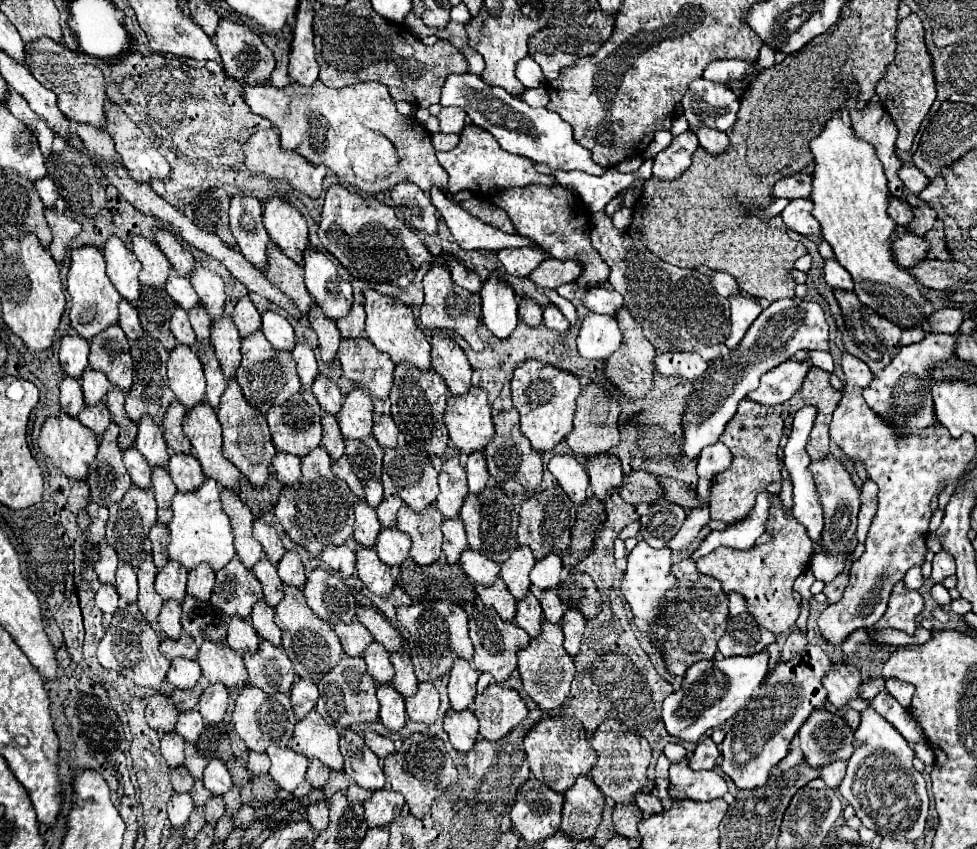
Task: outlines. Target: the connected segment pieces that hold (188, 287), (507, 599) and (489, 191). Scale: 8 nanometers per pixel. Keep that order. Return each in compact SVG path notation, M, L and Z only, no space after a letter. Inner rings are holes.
M172 270L170 276L168 276L166 292L168 292L170 298L172 298L180 308L184 308L186 312L190 312L192 308L198 308L198 304L200 304L200 300L198 300L198 296L196 296L196 292L194 292L190 280L178 276L174 270Z
M498 578L492 586L476 586L476 594L482 598L484 606L494 608L504 622L512 622L516 616L516 600L508 592L506 584Z
M468 124L462 132L460 144L454 150L448 152L436 152L438 162L444 166L448 172L448 190L450 192L460 192L460 190L470 190L474 196L480 198L492 198L496 192L506 190L506 188L526 188L532 184L542 184L542 186L556 186L554 176L544 176L542 172L534 170L534 162L510 154L500 148L500 144L490 136L490 132L484 132L484 128L476 124Z

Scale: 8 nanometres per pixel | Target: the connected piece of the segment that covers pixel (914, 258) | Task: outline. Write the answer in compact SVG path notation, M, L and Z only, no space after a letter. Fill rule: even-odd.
M898 226L896 234L892 236L892 250L894 250L896 262L902 268L912 268L912 266L920 264L922 260L926 260L928 250L930 250L930 242L926 238L914 236L912 232Z

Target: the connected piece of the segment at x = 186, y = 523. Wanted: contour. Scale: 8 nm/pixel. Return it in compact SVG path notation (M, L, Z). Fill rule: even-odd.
M208 478L196 492L176 492L172 500L172 522L170 522L170 544L168 554L170 560L180 562L186 570L196 568L198 564L210 564L214 572L224 568L234 558L234 534L230 528L230 520L220 504L220 488L216 480Z

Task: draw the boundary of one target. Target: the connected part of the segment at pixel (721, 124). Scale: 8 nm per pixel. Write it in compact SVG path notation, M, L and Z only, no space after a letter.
M698 78L690 84L682 104L690 132L696 132L700 126L728 132L736 122L738 96L724 84Z

